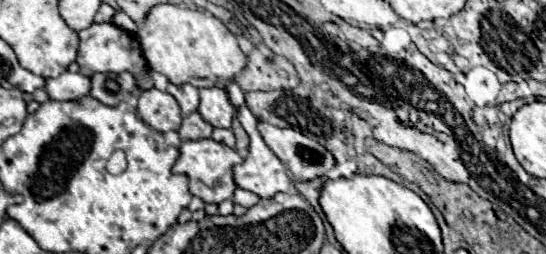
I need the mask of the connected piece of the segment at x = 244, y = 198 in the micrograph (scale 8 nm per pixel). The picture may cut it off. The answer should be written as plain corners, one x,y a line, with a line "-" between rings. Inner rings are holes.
236,187
234,189
234,197
232,197
232,201
236,203
236,205
242,205
242,207
254,207
254,203
256,201
260,201
260,197
256,195
256,193
250,193
250,191
246,191
246,189
240,189
240,187

